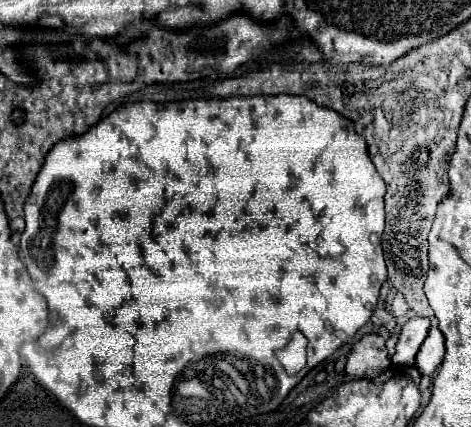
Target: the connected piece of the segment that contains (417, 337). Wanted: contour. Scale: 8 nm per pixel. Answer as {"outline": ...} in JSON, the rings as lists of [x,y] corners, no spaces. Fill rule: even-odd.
{"outline":[[[411,318],[407,324],[403,324],[399,342],[397,342],[397,352],[391,358],[393,364],[399,364],[399,366],[415,364],[415,356],[423,344],[423,340],[427,338],[429,324],[431,324],[429,318]]]}

